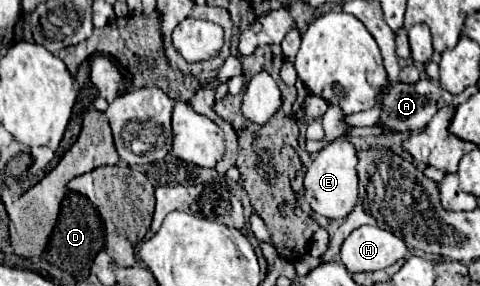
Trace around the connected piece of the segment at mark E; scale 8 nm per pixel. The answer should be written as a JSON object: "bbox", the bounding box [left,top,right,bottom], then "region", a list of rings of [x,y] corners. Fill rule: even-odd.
{"bbox":[304,141,358,219],"region":[[[334,141],[316,153],[316,159],[304,173],[304,197],[312,211],[328,219],[344,219],[358,203],[358,175],[356,149],[350,141]]]}

